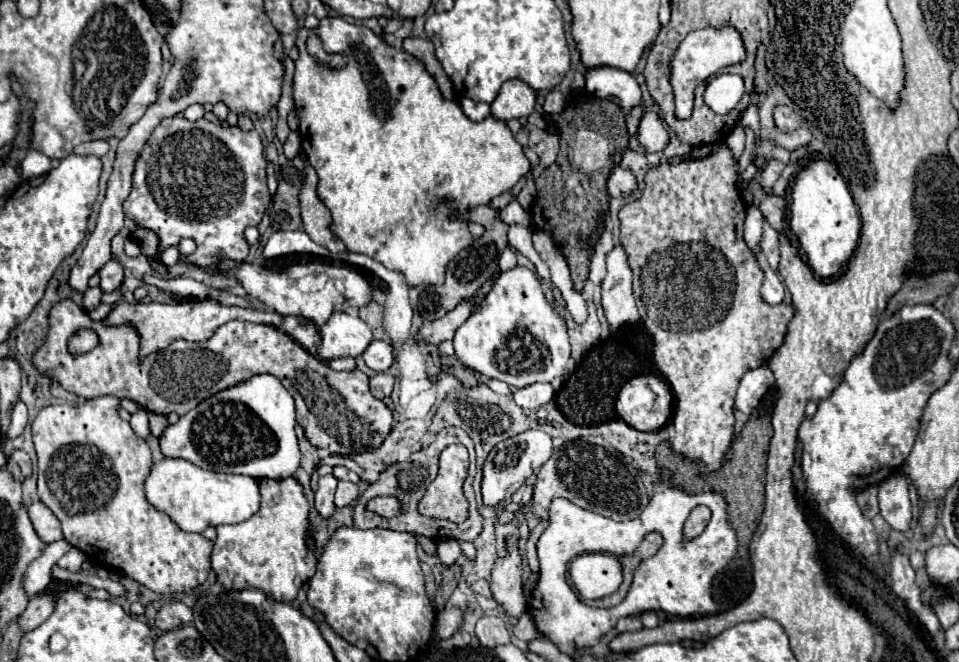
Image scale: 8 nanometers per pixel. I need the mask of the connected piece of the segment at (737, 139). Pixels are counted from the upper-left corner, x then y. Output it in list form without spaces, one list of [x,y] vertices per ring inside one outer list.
[[[736,125],[734,127],[734,131],[726,137],[726,143],[728,143],[728,147],[732,149],[732,153],[734,153],[734,157],[738,159],[740,155],[742,155],[742,149],[744,149],[744,127],[742,125]]]

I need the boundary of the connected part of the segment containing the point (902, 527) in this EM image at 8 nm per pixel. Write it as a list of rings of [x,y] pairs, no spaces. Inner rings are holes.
[[[892,475],[880,485],[880,514],[897,531],[908,531],[913,519],[912,505],[908,497],[908,485],[904,475]]]

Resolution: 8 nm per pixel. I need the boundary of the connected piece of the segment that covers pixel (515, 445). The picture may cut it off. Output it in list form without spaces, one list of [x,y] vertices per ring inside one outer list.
[[[524,431],[516,437],[510,437],[496,445],[490,455],[486,457],[484,463],[484,473],[482,473],[482,501],[486,507],[496,507],[508,497],[512,497],[524,483],[526,479],[534,473],[534,469],[540,469],[552,455],[552,439],[544,431]]]

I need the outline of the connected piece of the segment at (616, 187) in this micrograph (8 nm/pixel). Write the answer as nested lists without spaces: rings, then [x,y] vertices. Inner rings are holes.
[[[616,167],[608,177],[608,193],[618,199],[628,199],[638,189],[638,181],[630,169]]]

